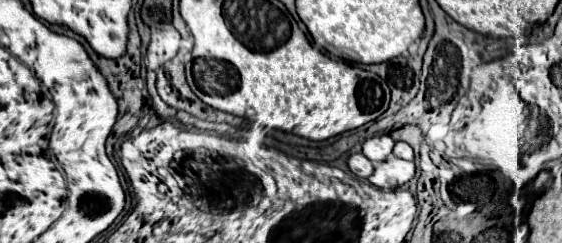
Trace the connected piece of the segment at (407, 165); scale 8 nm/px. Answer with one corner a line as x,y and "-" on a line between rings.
391,155
385,163
377,165
373,175
369,177
369,183
379,189
397,189
399,185
411,181
415,175
415,163
399,159

